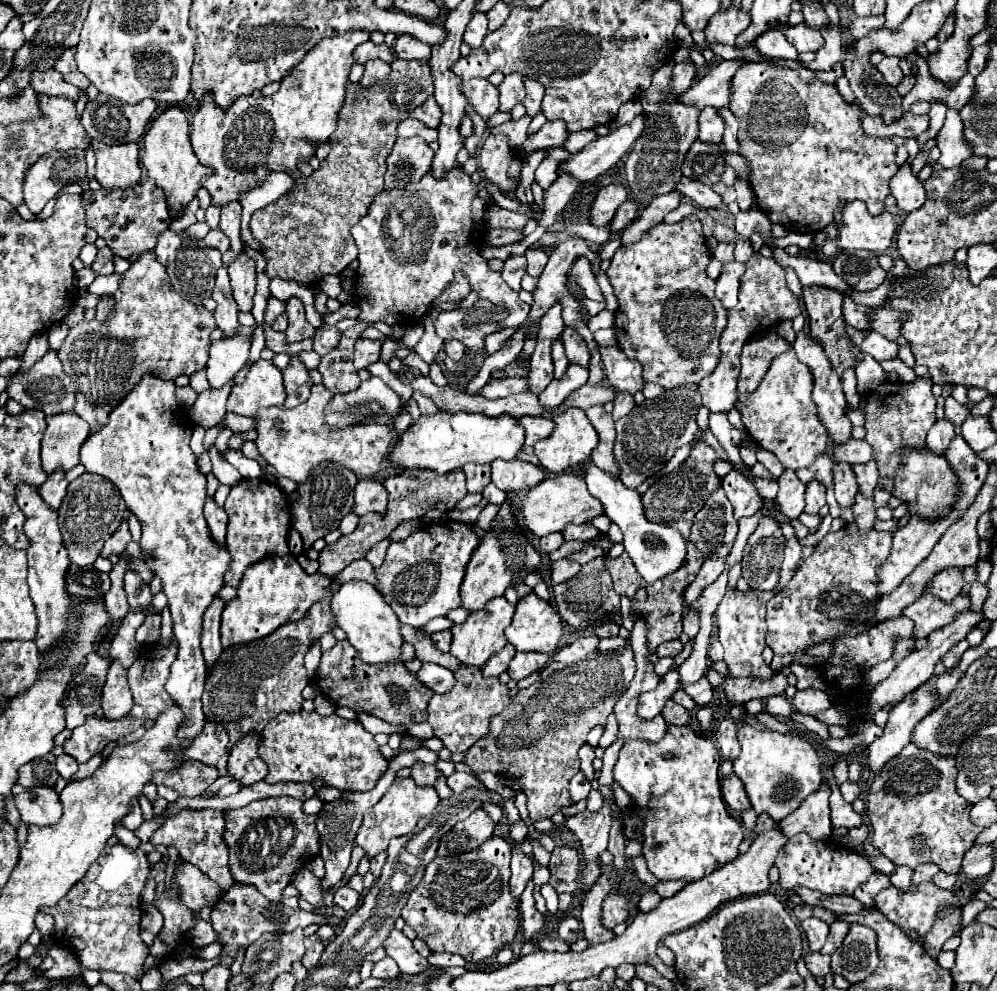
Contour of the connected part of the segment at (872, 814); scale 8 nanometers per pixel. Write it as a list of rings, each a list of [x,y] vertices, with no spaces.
[[[909,743],[875,775],[867,795],[867,817],[873,845],[895,865],[915,869],[921,863],[935,863],[941,871],[957,875],[961,859],[981,833],[971,825],[971,805],[955,789],[955,759],[937,757]]]

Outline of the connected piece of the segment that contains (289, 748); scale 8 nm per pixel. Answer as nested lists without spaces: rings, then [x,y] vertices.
[[[315,711],[281,713],[265,725],[259,757],[269,767],[265,781],[271,785],[287,781],[313,783],[315,779],[323,779],[323,785],[339,791],[367,791],[375,787],[383,769],[387,769],[387,759],[379,753],[373,735],[365,731],[361,723],[347,721],[337,713],[329,717]]]

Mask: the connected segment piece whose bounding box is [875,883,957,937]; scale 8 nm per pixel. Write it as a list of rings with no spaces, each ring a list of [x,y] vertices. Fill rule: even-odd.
[[[919,883],[919,885],[911,885],[907,891],[901,891],[897,887],[889,887],[889,889],[883,889],[877,897],[875,897],[875,907],[891,921],[895,923],[897,927],[901,929],[915,929],[921,937],[933,927],[933,921],[937,917],[937,911],[943,909],[945,905],[951,905],[951,903],[957,903],[957,897],[951,893],[951,891],[945,891],[945,889],[939,889],[935,887],[933,883]]]

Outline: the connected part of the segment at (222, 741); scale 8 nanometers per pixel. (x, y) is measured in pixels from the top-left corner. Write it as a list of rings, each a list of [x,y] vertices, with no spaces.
[[[207,721],[203,731],[199,733],[199,737],[195,737],[191,747],[186,749],[181,757],[197,759],[205,765],[213,765],[219,769],[221,775],[225,775],[227,773],[227,759],[229,759],[227,743],[229,743],[229,737],[227,737],[225,729],[219,723]]]

